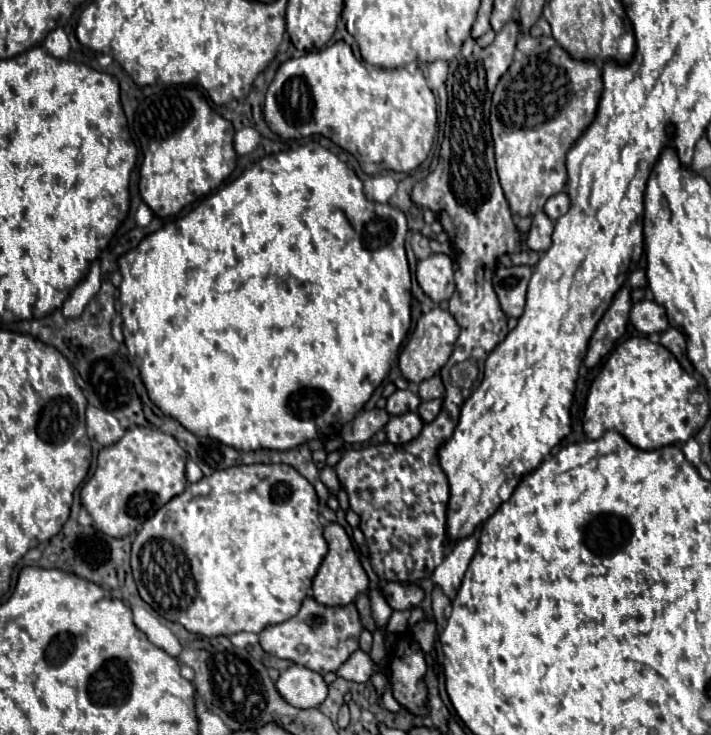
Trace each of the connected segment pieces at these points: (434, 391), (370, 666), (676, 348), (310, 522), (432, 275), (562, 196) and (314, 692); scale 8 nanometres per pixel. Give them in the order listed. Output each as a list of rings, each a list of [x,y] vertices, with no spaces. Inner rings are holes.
[[[434,375],[432,379],[422,381],[422,383],[420,383],[420,391],[418,391],[418,395],[420,395],[422,401],[430,401],[430,399],[442,397],[442,395],[444,395],[444,385],[442,385],[440,375]]]
[[[356,651],[352,653],[352,657],[336,671],[338,677],[354,681],[354,683],[366,683],[374,671],[380,671],[380,667],[370,659],[368,653],[364,651]]]
[[[674,327],[666,329],[666,331],[662,333],[660,343],[680,361],[680,365],[682,365],[688,373],[694,373],[694,369],[690,369],[692,365],[690,365],[688,355],[686,355],[686,339],[684,339],[684,335],[682,335],[678,329],[674,329]]]
[[[236,465],[230,469],[222,469],[212,473],[210,477],[202,477],[198,483],[190,483],[184,493],[172,497],[164,507],[156,511],[154,517],[150,517],[142,531],[136,535],[132,543],[132,571],[134,581],[138,585],[140,597],[164,619],[184,625],[188,631],[204,635],[204,637],[218,637],[218,635],[234,635],[234,633],[260,633],[268,625],[282,623],[290,617],[294,617],[302,605],[302,599],[308,595],[308,589],[312,587],[312,579],[316,575],[316,569],[320,567],[324,555],[328,551],[328,545],[322,537],[322,523],[318,521],[318,497],[312,485],[296,473],[290,465]]]
[[[432,253],[430,257],[420,259],[418,267],[416,267],[416,279],[418,279],[422,291],[434,303],[450,299],[454,293],[452,257],[448,257],[444,253]]]
[[[562,191],[562,193],[558,193],[558,195],[552,195],[552,197],[546,201],[544,211],[548,213],[548,217],[550,217],[552,221],[556,221],[558,217],[562,217],[562,215],[568,211],[568,205],[570,205],[568,195]]]
[[[290,665],[284,673],[280,673],[276,687],[292,707],[300,709],[318,707],[328,695],[322,675],[302,665]]]

